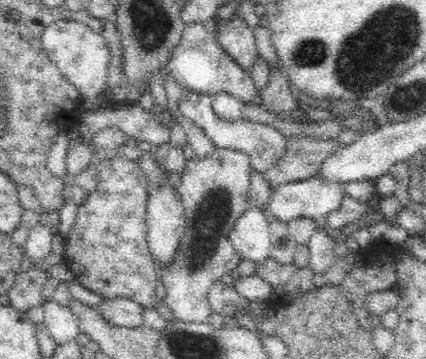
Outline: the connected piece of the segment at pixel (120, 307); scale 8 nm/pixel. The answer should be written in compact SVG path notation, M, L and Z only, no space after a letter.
M114 298L104 300L97 308L105 323L113 327L124 327L125 329L140 329L143 326L143 307L126 298Z

